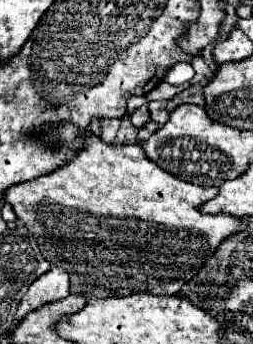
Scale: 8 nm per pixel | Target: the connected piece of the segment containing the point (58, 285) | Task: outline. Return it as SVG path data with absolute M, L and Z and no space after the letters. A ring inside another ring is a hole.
M52 266L46 274L42 274L40 278L36 278L28 292L24 294L22 302L20 302L20 310L16 314L16 322L20 322L20 318L24 318L24 314L36 310L36 306L42 306L44 302L54 302L54 300L62 300L70 294L70 278L68 272L60 266Z

